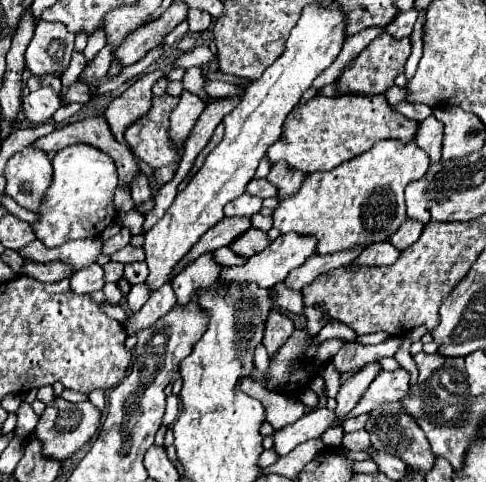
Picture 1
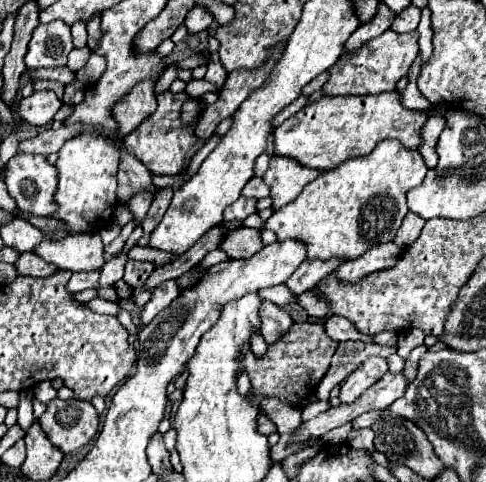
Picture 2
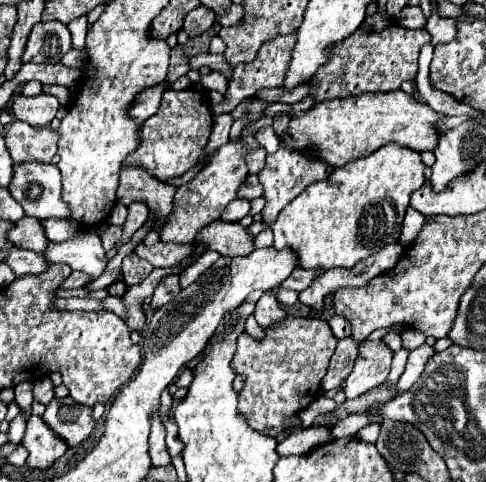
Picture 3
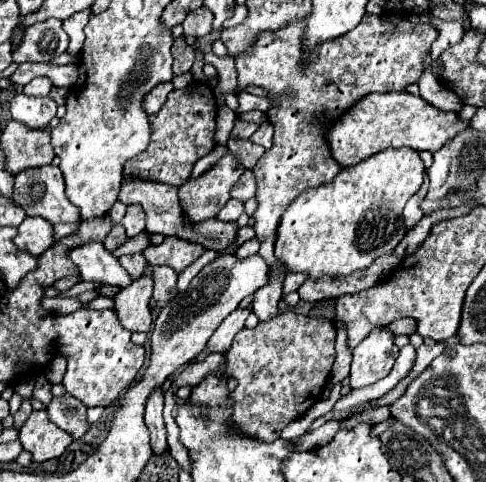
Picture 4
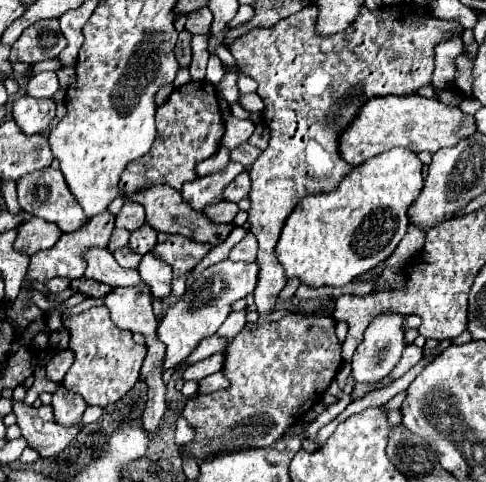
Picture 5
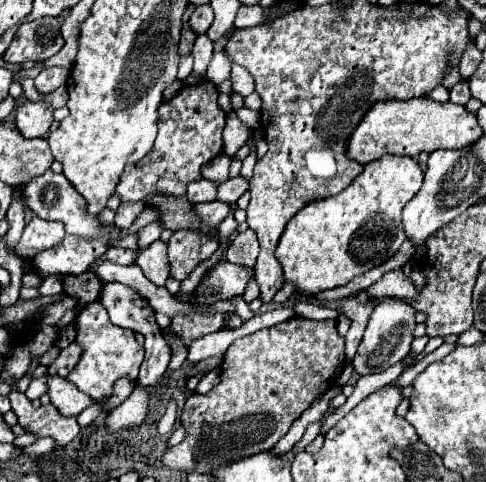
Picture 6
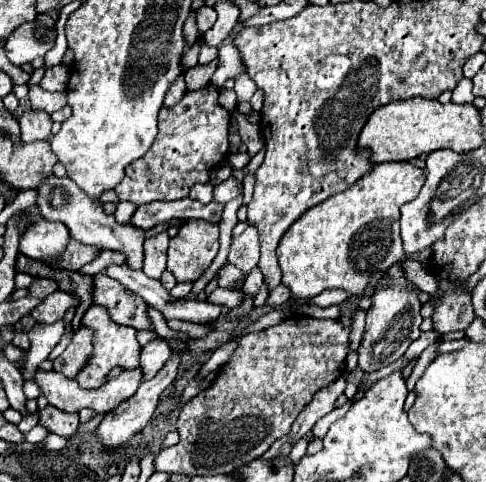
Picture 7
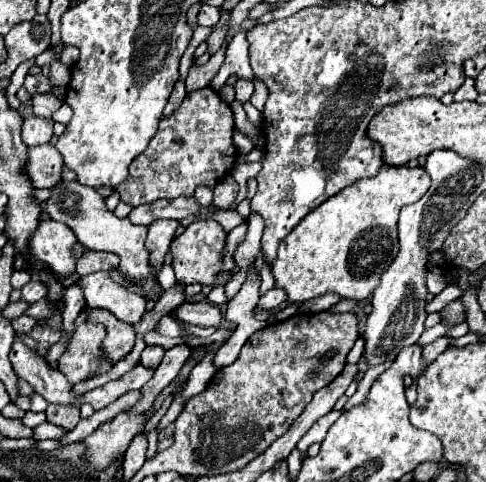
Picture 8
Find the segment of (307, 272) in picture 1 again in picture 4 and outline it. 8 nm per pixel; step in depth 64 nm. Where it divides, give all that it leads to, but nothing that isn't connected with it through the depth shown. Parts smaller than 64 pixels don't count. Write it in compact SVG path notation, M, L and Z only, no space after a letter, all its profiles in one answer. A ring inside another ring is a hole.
M288 272L286 274L286 280L284 280L284 294L290 294L290 292L294 292L294 290L298 290L298 286L306 280L308 276L304 276L304 274L294 274L294 272Z

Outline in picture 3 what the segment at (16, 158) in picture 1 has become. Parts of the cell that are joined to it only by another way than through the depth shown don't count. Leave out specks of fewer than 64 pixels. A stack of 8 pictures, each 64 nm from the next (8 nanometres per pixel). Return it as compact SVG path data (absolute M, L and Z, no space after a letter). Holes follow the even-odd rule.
M30 162L30 164L18 164L14 166L14 178L10 184L12 198L24 208L28 216L46 220L46 218L70 218L70 208L62 200L62 176L58 166L54 164L42 164L42 162Z

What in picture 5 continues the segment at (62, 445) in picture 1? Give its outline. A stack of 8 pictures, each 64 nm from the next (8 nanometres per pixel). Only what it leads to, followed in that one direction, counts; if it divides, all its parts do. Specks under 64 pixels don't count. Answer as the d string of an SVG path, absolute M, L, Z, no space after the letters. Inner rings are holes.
M58 384L58 390L52 394L52 408L56 414L56 420L60 424L80 424L82 412L86 410L84 398L76 396L74 392L70 392L68 388L64 388L62 384Z

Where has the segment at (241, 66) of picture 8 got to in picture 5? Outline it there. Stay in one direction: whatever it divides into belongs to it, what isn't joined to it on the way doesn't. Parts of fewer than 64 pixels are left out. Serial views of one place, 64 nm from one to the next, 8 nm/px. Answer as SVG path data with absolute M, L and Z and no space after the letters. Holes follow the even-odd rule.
M212 54L212 56L210 56L210 60L208 60L206 80L208 80L208 82L212 82L212 84L218 84L218 82L222 82L222 78L224 78L224 76L226 76L226 68L224 68L222 60L220 60L216 54Z

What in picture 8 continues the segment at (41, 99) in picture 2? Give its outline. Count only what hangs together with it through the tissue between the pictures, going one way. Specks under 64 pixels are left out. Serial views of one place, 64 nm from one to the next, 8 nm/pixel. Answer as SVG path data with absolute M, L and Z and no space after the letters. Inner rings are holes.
M26 118L22 124L22 140L26 146L40 146L40 144L48 144L54 136L52 132L54 120L46 120L46 118Z

